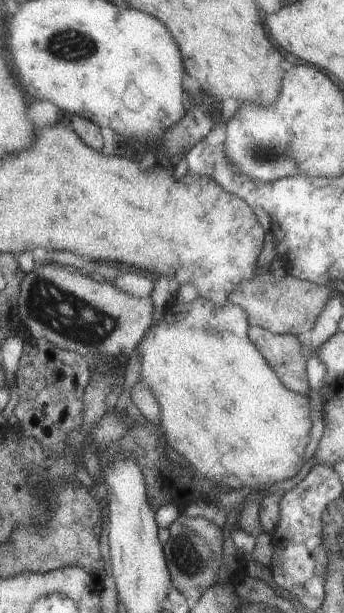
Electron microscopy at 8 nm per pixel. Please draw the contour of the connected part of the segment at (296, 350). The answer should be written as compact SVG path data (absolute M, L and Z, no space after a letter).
M250 325L247 335L289 391L300 395L308 393L310 388L305 373L306 353L296 336L274 334Z

